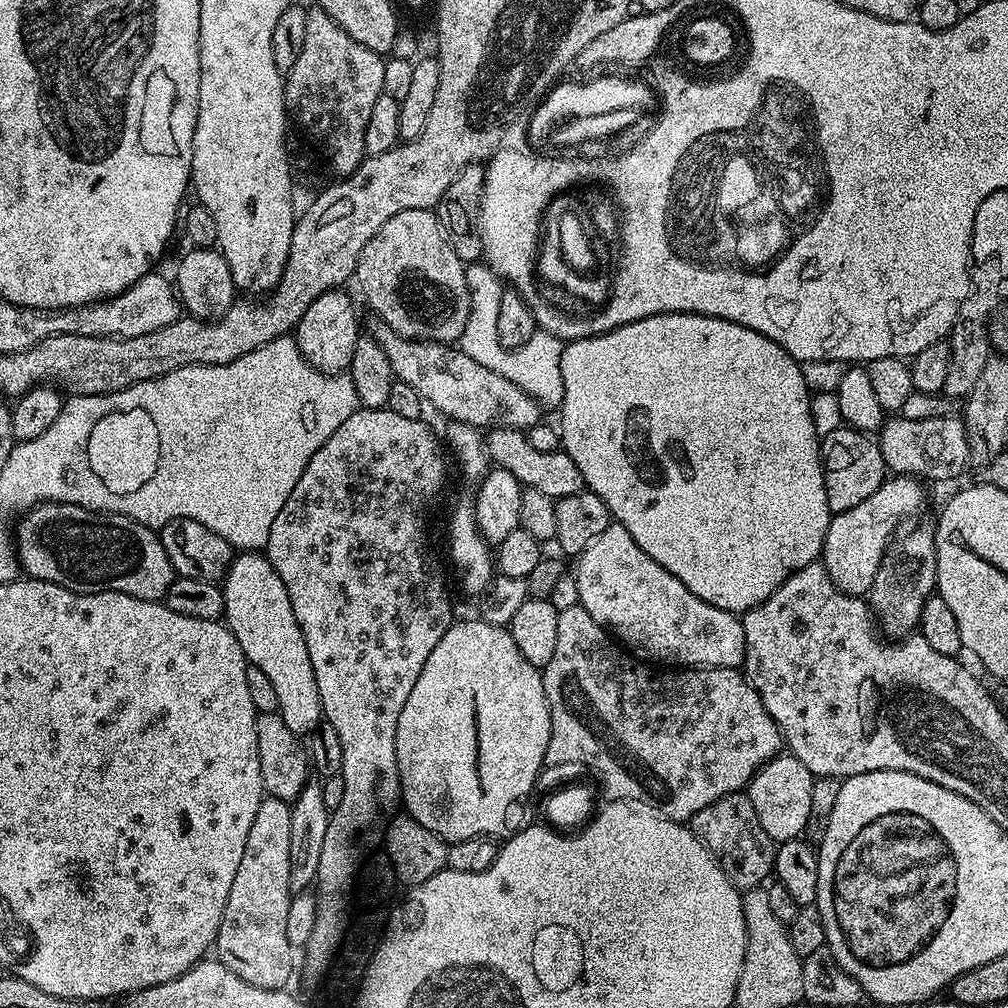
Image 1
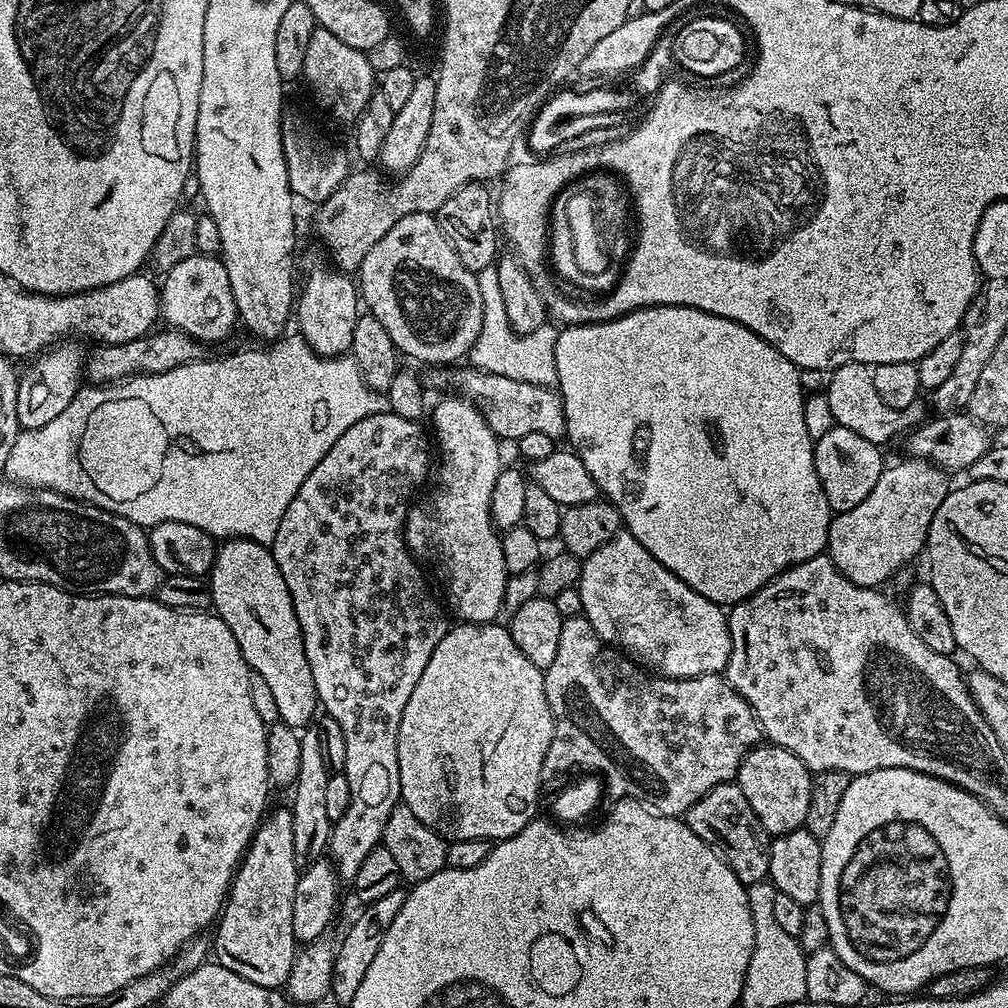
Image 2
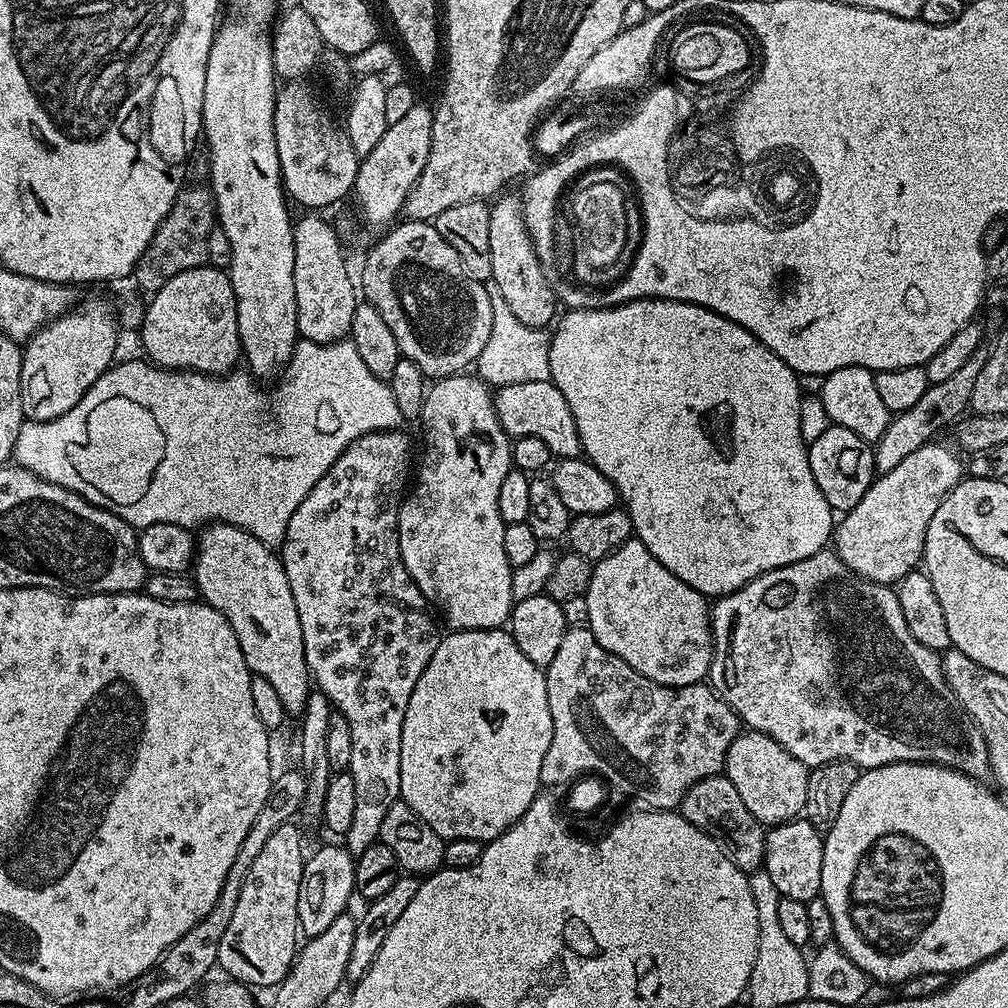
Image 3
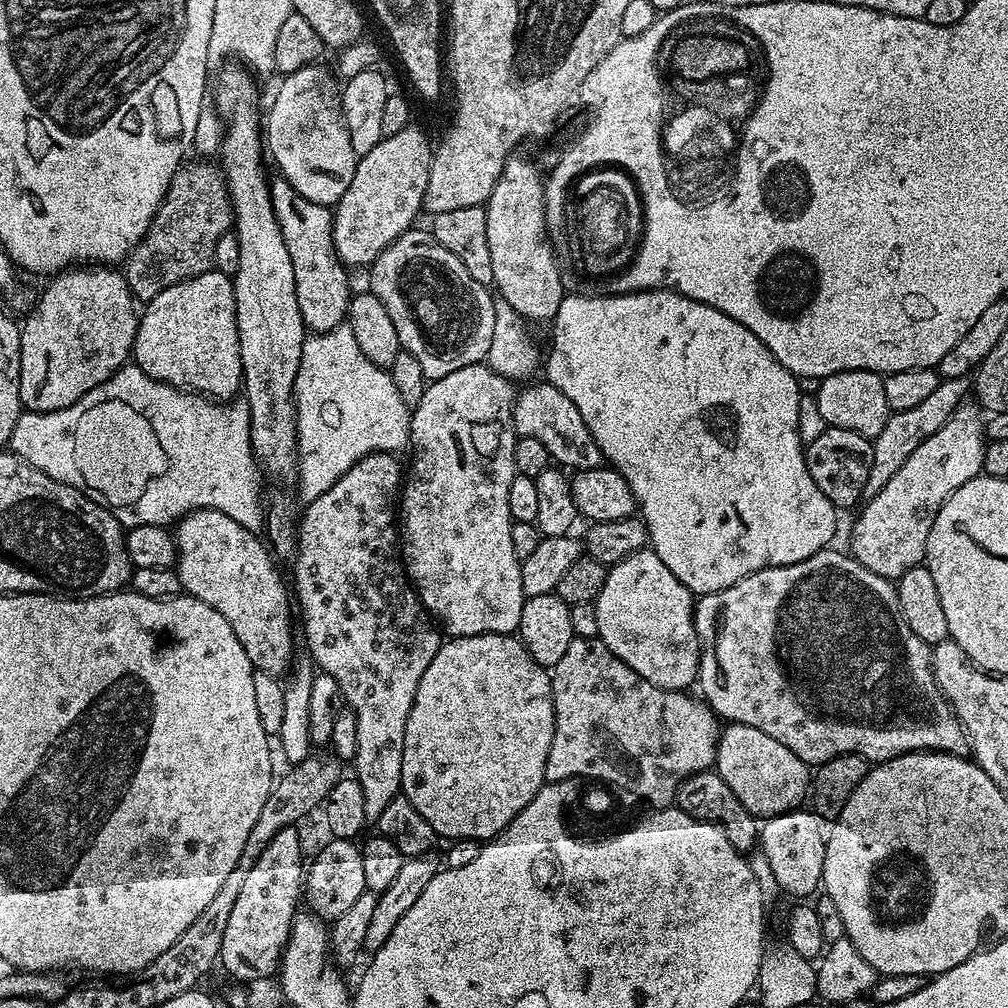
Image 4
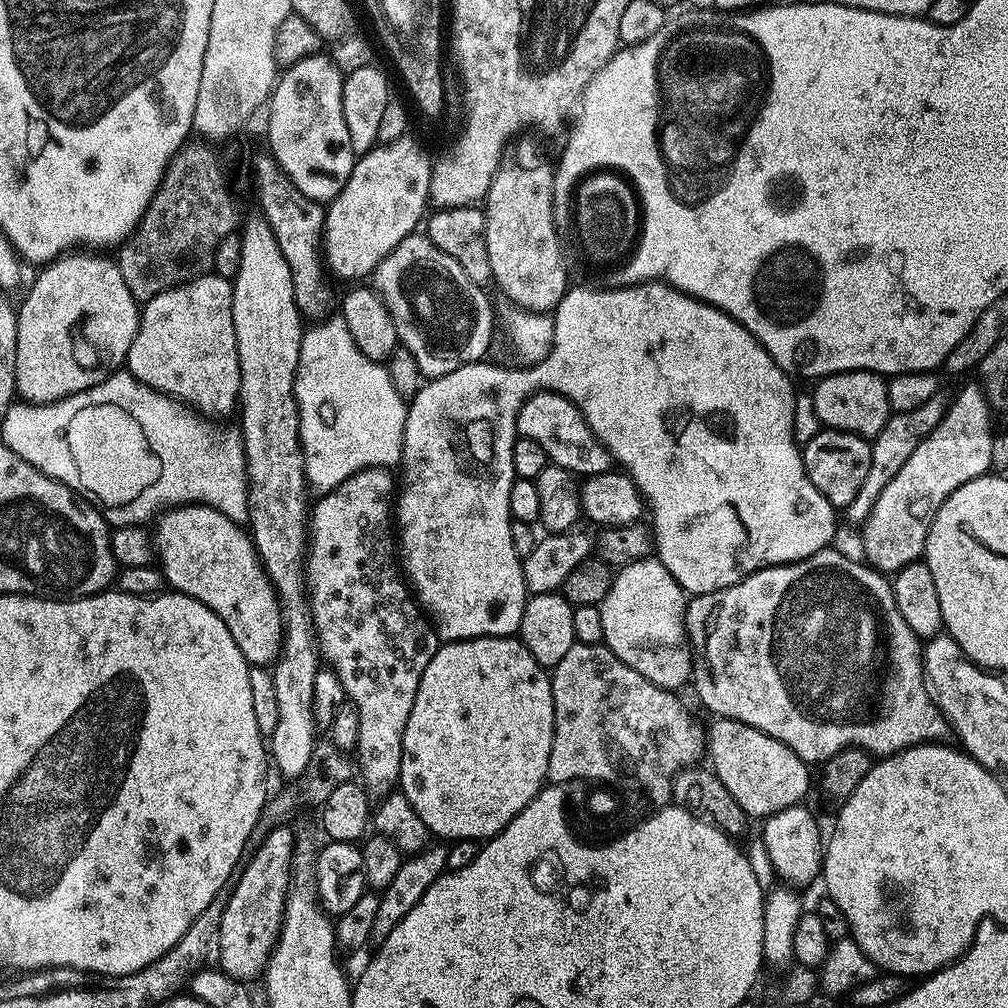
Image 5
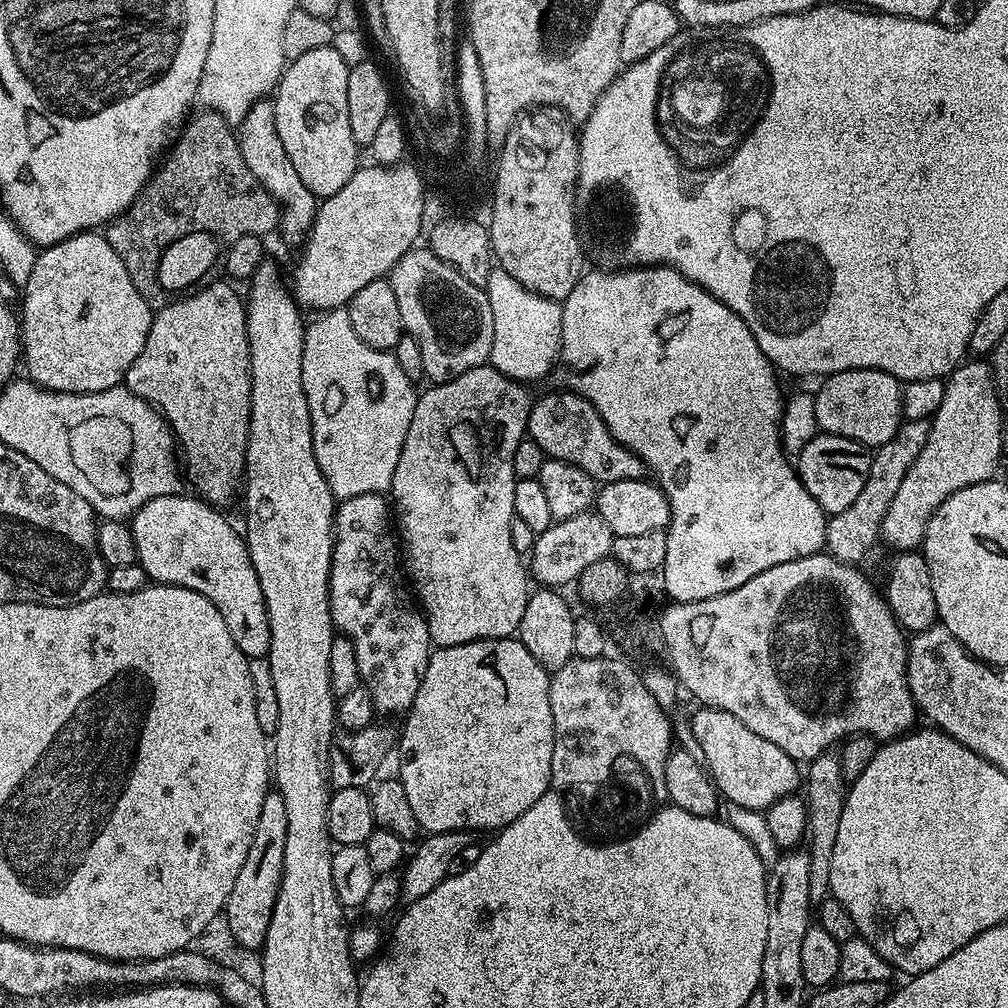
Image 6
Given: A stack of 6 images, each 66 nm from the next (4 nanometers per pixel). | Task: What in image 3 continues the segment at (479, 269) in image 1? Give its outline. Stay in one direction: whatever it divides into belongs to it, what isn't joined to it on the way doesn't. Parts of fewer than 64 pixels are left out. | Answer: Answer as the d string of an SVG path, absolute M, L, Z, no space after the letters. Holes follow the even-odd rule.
M493 283L487 285L490 294L490 338L486 338L486 346L482 346L482 354L478 354L474 365L475 375L493 389L510 386L518 382L546 382L551 380L549 333L542 328L525 326L514 318L510 306L506 306L506 298L502 298L502 290Z

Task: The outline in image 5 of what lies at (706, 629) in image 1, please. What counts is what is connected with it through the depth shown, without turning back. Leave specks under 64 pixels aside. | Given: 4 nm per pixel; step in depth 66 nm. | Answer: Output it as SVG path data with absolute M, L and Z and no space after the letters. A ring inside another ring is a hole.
M658 558L632 562L613 575L606 598L598 605L602 614L602 642L622 662L650 682L668 691L677 691L691 679L691 659L684 630L686 593Z

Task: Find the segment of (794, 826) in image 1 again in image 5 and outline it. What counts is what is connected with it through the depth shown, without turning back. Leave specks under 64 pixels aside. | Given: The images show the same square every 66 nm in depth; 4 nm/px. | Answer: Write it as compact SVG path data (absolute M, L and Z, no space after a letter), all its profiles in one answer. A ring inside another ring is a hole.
M716 718L711 722L706 728L706 756L712 759L711 771L734 794L734 802L742 806L745 817L767 818L805 799L810 768L790 746L737 720Z

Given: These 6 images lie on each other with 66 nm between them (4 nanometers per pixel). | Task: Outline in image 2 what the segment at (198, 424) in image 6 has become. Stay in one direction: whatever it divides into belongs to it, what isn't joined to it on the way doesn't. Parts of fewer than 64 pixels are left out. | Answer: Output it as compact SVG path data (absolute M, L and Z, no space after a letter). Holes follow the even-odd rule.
M197 254L178 262L178 266L163 273L159 290L163 323L168 323L165 325L169 329L185 332L201 345L216 344L231 334L232 327L237 327L234 290L230 290L230 274L226 274L220 256Z

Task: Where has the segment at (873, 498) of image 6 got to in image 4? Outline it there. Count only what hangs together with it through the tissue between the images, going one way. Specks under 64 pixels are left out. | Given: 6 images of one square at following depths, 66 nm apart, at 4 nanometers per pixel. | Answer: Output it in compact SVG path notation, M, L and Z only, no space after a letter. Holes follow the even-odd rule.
M968 376L949 380L941 379L937 389L931 391L920 405L913 406L911 410L891 413L886 426L882 426L882 434L878 434L872 440L872 465L870 466L870 478L864 487L865 497L878 494L878 490L882 490L882 486L886 486L886 482L890 482L894 474L898 474L902 462L906 462L906 458L910 458L910 454L914 454L914 450L918 450L918 446L922 446L922 442L926 442L930 434L934 434L934 430L938 430L952 417L956 407L965 403L967 396L964 395L967 392L969 395Z

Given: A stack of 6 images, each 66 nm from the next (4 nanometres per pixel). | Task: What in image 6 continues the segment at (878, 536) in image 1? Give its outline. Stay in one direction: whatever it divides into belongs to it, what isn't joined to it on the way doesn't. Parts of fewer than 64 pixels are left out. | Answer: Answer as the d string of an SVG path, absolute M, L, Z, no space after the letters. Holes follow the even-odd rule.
M968 358L955 368L947 377L944 385L942 404L931 417L928 429L928 441L922 446L922 454L914 458L914 466L906 470L906 478L902 478L902 486L898 486L898 494L894 494L894 502L886 510L886 518L880 527L880 540L896 548L897 553L916 550L924 543L924 531L930 518L958 490L966 486L981 484L997 475L996 467L1002 459L1002 426L1006 422L1005 413L1000 407L1000 399L996 393L996 383L992 377L992 365L980 358Z

